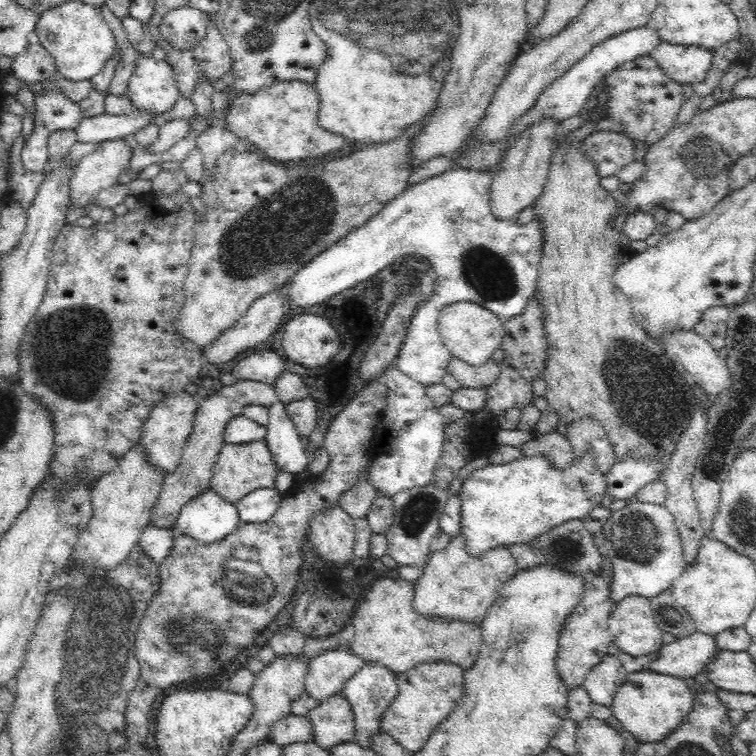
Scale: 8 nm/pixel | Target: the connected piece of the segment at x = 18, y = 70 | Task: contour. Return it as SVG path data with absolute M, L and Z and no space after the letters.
M39 42L30 43L13 59L9 73L28 84L46 82L58 75L54 57Z

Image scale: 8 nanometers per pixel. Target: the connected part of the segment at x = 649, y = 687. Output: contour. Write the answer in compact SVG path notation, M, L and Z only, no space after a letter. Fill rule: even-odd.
M654 671L628 673L614 694L612 714L638 742L658 742L686 722L693 709L695 696L684 679Z

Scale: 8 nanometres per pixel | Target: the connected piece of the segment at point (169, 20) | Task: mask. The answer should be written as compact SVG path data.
M176 7L159 24L159 34L176 52L188 52L204 37L211 18L196 8Z

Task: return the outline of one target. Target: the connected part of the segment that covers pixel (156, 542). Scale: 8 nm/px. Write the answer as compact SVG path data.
M149 525L141 532L137 546L141 546L142 551L146 551L146 555L150 555L152 563L160 565L170 555L176 534L175 530Z

